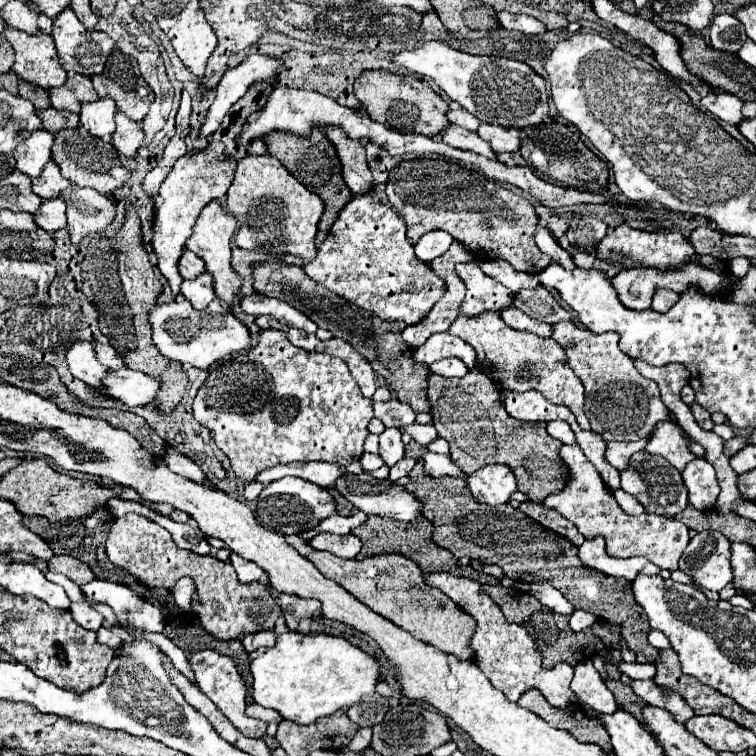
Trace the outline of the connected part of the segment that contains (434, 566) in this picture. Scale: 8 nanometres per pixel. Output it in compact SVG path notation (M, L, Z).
M368 516L368 520L354 528L352 534L356 534L360 540L362 540L362 550L360 554L356 556L358 560L364 560L364 558L370 558L370 556L378 556L378 554L402 554L402 556L408 556L410 560L414 560L422 570L430 570L430 572L448 572L448 574L454 574L454 576L466 576L466 578L472 578L480 584L498 584L498 578L494 576L486 576L486 574L480 574L476 572L474 568L466 566L466 568L460 568L458 566L458 560L454 558L452 552L448 552L446 548L440 548L432 542L430 534L432 534L432 524L420 516L420 520L414 520L412 524L404 524L404 522L398 522L398 520L386 520L386 518L380 518L380 516Z

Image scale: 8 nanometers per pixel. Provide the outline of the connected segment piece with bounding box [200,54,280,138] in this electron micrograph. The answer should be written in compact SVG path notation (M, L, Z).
M250 54L250 56L246 56L246 60L240 66L228 70L224 74L224 78L220 80L220 86L216 90L216 100L212 102L212 106L208 110L200 136L206 138L208 134L214 134L218 130L222 118L230 110L230 106L236 104L244 96L248 86L272 76L274 70L278 68L278 64L280 64L280 60L276 60L276 58L262 56L262 54Z

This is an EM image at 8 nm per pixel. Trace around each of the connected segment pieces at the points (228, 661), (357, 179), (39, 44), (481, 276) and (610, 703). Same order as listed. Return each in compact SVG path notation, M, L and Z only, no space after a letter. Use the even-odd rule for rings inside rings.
M204 650L204 652L194 652L194 654L192 654L190 666L192 666L194 674L196 674L196 684L198 684L198 688L220 708L220 712L222 712L244 736L264 740L270 750L274 750L274 748L280 746L280 742L278 742L276 738L270 738L270 736L266 734L266 726L268 726L268 724L264 724L264 722L260 722L260 720L250 718L250 716L244 714L244 708L246 708L246 686L244 686L242 676L240 676L238 670L236 670L236 664L234 664L232 658L220 656L220 654L214 652L214 650Z
M326 128L326 138L334 144L346 186L352 194L364 194L372 188L372 174L366 164L366 150L360 140L350 140L340 128Z
M6 26L4 38L12 44L16 62L12 70L26 82L42 86L44 90L62 86L66 80L66 70L60 66L54 40L46 32L26 34L16 28Z
M476 262L458 264L456 274L466 284L466 290L468 290L461 304L460 314L476 316L484 310L492 310L492 308L504 310L512 306L514 294L508 292L508 288L504 288L496 280L488 278Z
M582 660L580 664L574 666L574 680L570 684L570 690L574 692L574 696L578 698L580 704L584 704L596 712L612 714L618 710L618 704L616 704L612 692L602 682L592 660Z

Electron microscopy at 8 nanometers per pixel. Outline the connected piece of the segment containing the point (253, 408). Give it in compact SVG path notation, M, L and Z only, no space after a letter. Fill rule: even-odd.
M260 330L260 336L258 336L258 342L252 344L250 350L242 352L242 354L236 354L236 356L230 356L230 358L224 358L220 362L216 362L216 366L212 368L212 372L208 374L208 378L204 380L204 384L200 386L196 398L194 398L194 418L206 426L210 432L212 432L212 438L216 442L216 446L230 458L230 464L232 464L232 470L234 474L248 482L248 480L254 480L256 474L260 470L266 470L266 468L272 468L276 464L288 464L288 462L294 462L294 460L302 460L302 462L334 462L334 464L340 464L340 466L348 466L352 464L354 460L358 460L364 452L364 440L368 436L368 422L372 420L374 412L372 412L372 402L368 398L362 396L356 380L352 378L348 366L344 364L344 360L340 358L334 358L330 354L320 354L320 352L306 352L298 346L294 346L286 336L284 332L280 330Z

